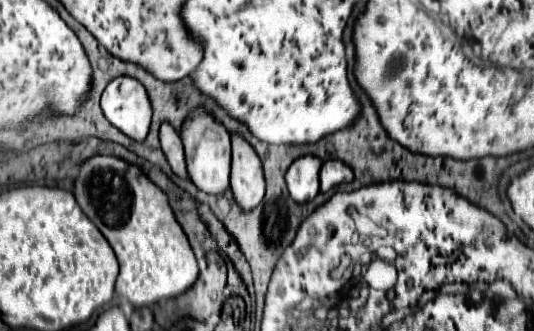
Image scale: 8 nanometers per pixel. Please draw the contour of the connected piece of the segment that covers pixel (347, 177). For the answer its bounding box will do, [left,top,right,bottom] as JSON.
[320,159,354,193]

